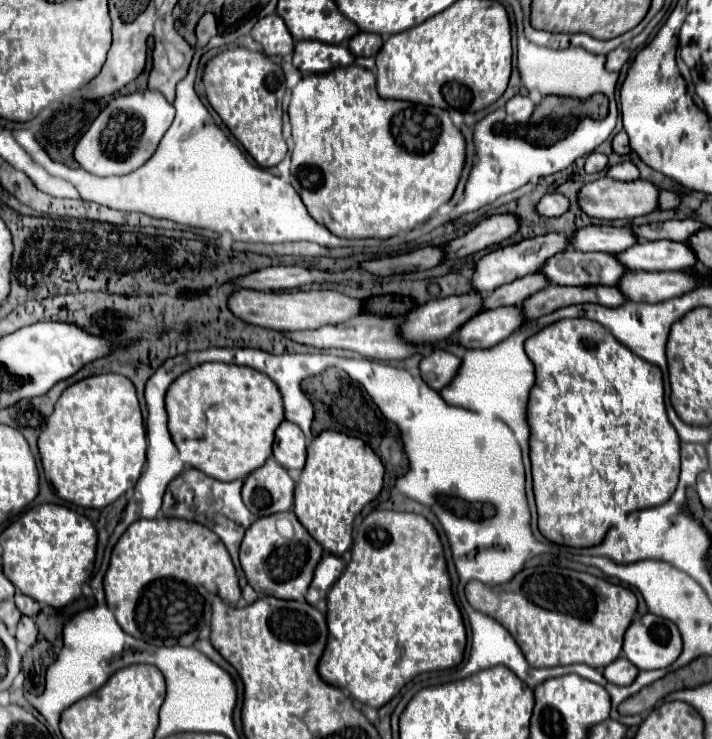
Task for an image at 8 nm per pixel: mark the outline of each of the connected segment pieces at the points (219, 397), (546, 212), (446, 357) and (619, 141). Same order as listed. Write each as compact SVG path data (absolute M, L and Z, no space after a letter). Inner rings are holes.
M200 364L172 382L166 394L168 430L184 462L216 480L246 478L272 454L274 430L284 420L282 398L262 372L234 364Z
M546 194L538 204L536 204L536 212L540 216L560 216L564 214L568 208L568 200L560 194Z
M434 348L428 356L422 358L420 362L420 374L424 378L424 382L428 382L428 386L432 386L434 390L442 390L456 374L460 366L460 358L456 354L452 354L446 348Z
M618 132L612 140L612 148L616 154L628 154L630 152L630 146L628 146L628 136L626 132Z

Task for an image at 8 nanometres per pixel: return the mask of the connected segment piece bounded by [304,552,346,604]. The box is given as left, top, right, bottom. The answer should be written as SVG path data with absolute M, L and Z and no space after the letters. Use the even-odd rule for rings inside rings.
M324 554L314 570L314 578L308 586L308 592L306 592L306 602L308 604L316 604L318 600L326 598L330 586L340 578L342 570L344 570L346 562L342 560L342 556L334 556L334 554Z

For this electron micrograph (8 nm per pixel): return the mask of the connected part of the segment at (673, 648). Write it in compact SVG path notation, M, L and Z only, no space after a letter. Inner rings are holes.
M648 612L628 626L622 652L638 670L668 668L682 652L682 638L674 622Z

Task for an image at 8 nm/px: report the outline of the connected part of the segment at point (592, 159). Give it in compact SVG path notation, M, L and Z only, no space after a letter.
M592 152L592 154L586 158L584 170L586 170L588 174L600 172L600 170L604 170L604 168L606 168L606 162L608 162L608 158L606 158L604 154L600 154L600 152Z

